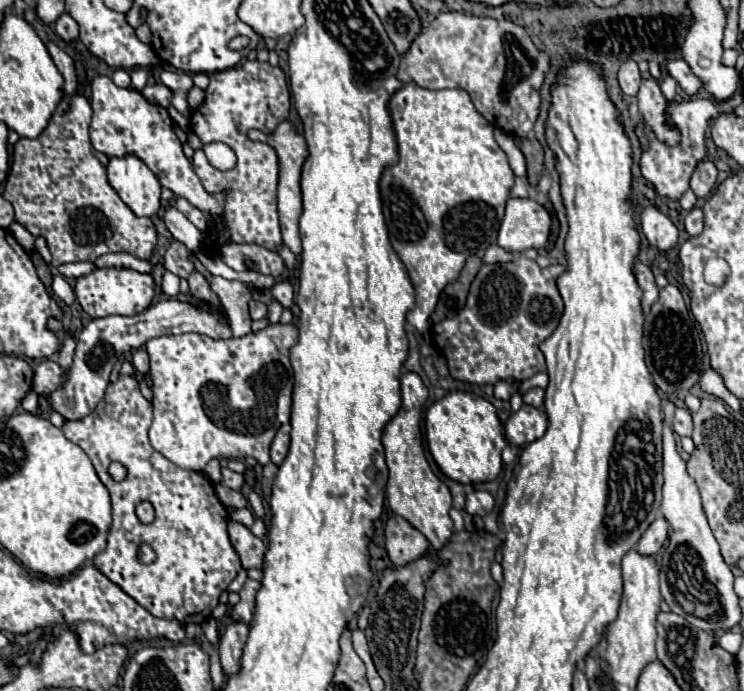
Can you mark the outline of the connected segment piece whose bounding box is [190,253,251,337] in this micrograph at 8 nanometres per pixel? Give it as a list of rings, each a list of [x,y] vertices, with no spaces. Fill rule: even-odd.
[[[193,253],[190,257],[196,270],[203,273],[211,281],[213,291],[219,295],[219,299],[221,299],[221,303],[231,319],[233,337],[243,337],[243,335],[251,333],[251,317],[249,317],[251,287],[245,283],[239,283],[239,281],[227,281],[223,277],[213,277]]]

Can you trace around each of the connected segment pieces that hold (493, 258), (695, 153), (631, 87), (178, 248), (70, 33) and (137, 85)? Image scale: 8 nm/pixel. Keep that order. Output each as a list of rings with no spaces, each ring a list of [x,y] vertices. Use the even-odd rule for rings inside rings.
[[[491,245],[491,247],[485,251],[483,261],[485,261],[485,263],[505,263],[505,261],[511,261],[511,253],[507,253],[505,249],[501,249],[499,245]]]
[[[693,99],[689,103],[667,103],[665,113],[667,113],[667,123],[681,133],[681,141],[671,147],[665,141],[659,141],[645,123],[639,123],[635,127],[635,135],[641,145],[639,167],[641,167],[643,177],[655,187],[657,195],[667,197],[671,201],[679,201],[681,195],[689,189],[689,179],[691,179],[697,163],[701,163],[707,155],[705,129],[713,117],[713,101]]]
[[[625,61],[621,67],[619,67],[619,73],[617,73],[617,79],[619,79],[619,87],[623,93],[627,95],[635,95],[637,89],[639,89],[639,81],[641,81],[641,73],[639,73],[639,67],[635,61]]]
[[[173,241],[163,257],[163,265],[167,271],[171,271],[177,277],[189,277],[189,273],[193,271],[193,263],[189,261],[189,249],[185,249],[185,245],[181,245],[179,241]]]
[[[63,13],[57,21],[55,21],[55,31],[59,33],[59,37],[63,41],[73,41],[79,37],[79,25],[77,21],[69,15],[69,13]]]
[[[141,67],[131,69],[131,87],[141,91],[145,87],[145,83],[147,83],[147,77],[149,77],[149,73],[145,69],[141,69]]]

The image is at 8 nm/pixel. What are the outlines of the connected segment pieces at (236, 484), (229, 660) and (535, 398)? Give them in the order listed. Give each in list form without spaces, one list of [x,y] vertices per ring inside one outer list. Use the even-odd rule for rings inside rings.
[[[221,469],[221,473],[223,473],[221,483],[225,483],[229,489],[241,491],[241,487],[243,487],[243,483],[245,483],[245,479],[243,479],[241,473],[235,473],[235,471],[231,471],[231,469]]]
[[[233,621],[219,641],[219,655],[223,671],[237,673],[237,657],[241,657],[241,649],[245,645],[245,633],[249,633],[249,627],[241,621]]]
[[[529,389],[529,391],[525,391],[523,393],[523,401],[527,403],[527,405],[533,405],[533,407],[537,407],[537,409],[541,409],[543,407],[543,401],[545,401],[545,391],[543,389]]]

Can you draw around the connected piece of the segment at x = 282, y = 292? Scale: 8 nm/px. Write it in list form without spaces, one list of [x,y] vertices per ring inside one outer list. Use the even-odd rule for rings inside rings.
[[[281,281],[271,288],[274,300],[278,301],[285,309],[290,309],[293,305],[294,288],[289,281]]]

